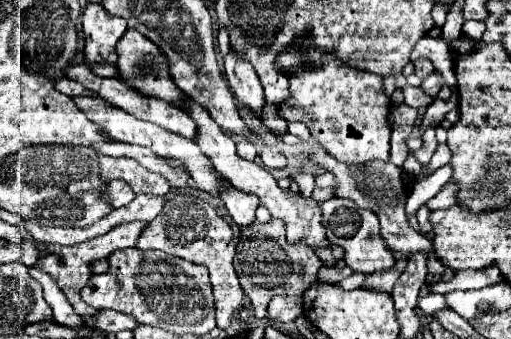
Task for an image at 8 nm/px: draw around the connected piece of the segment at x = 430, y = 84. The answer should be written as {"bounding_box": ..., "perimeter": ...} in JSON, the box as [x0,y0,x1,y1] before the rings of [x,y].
{"bounding_box":[421,71,445,95],"perimeter":[[[433,71],[429,79],[423,79],[423,83],[421,83],[421,89],[423,89],[425,93],[429,93],[429,95],[437,95],[437,93],[441,91],[441,87],[443,87],[443,85],[445,85],[443,77],[441,77],[437,71]]]}

